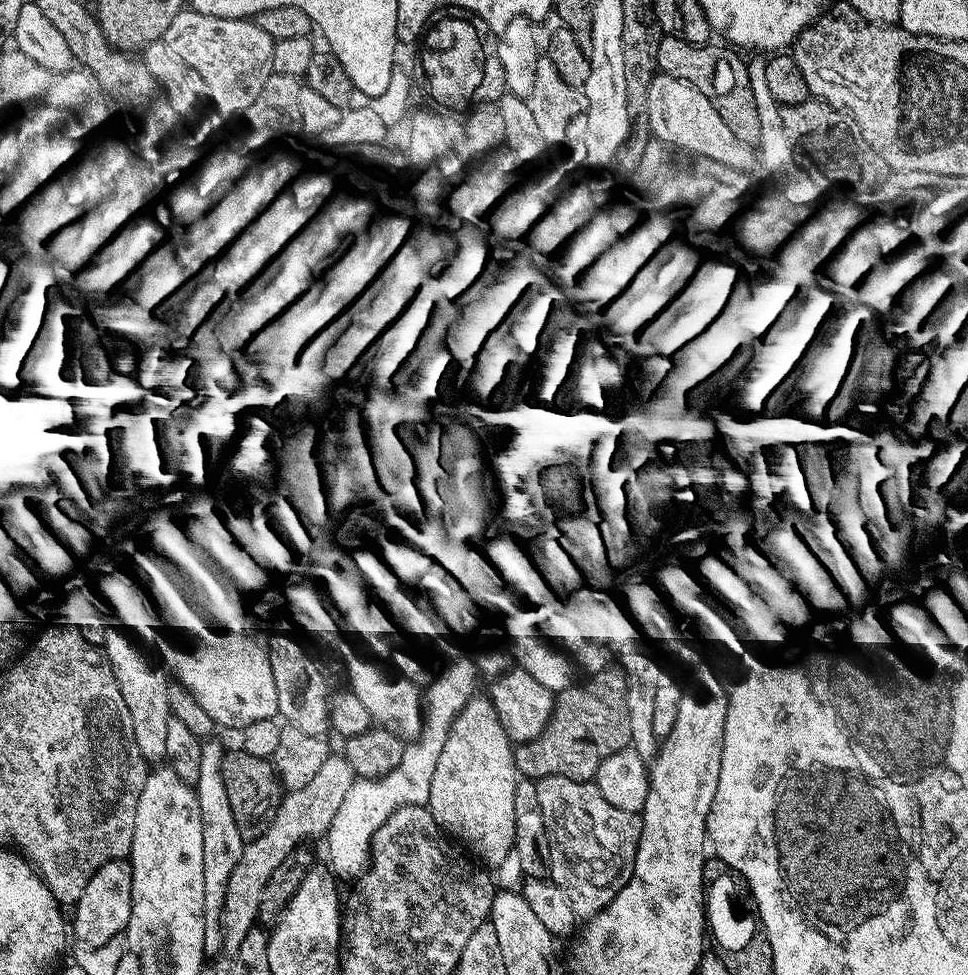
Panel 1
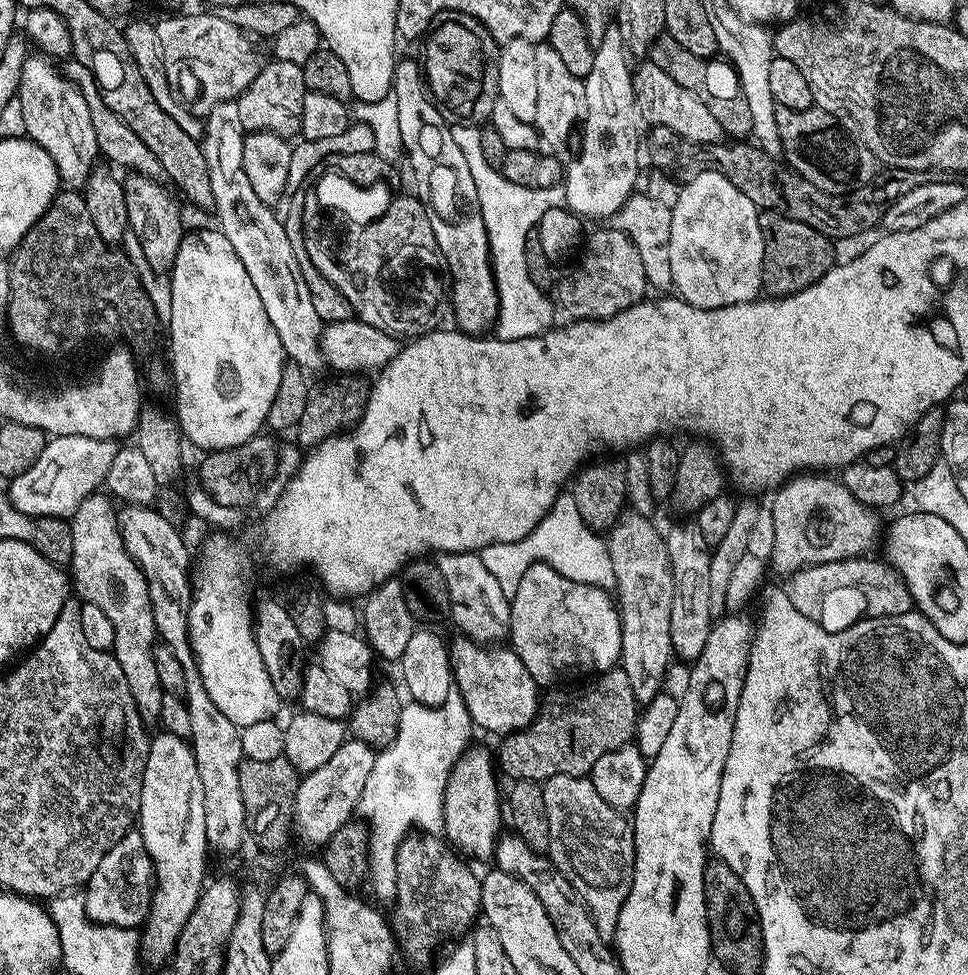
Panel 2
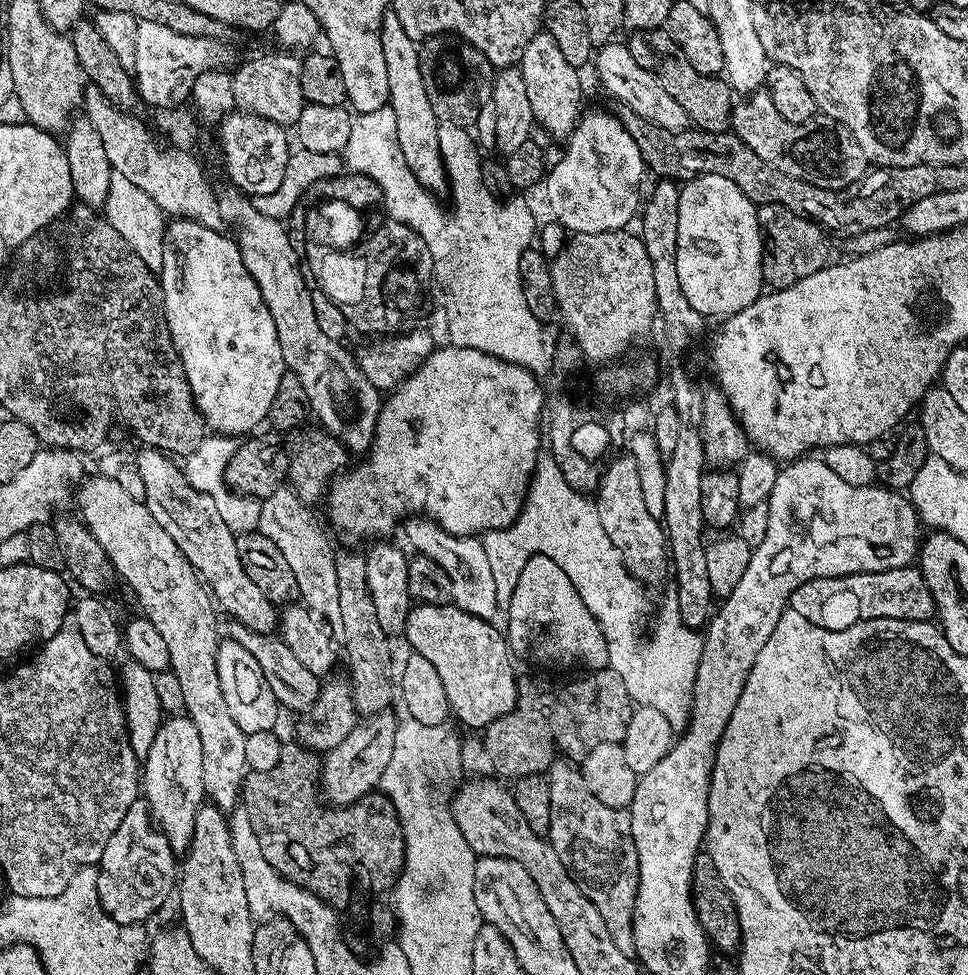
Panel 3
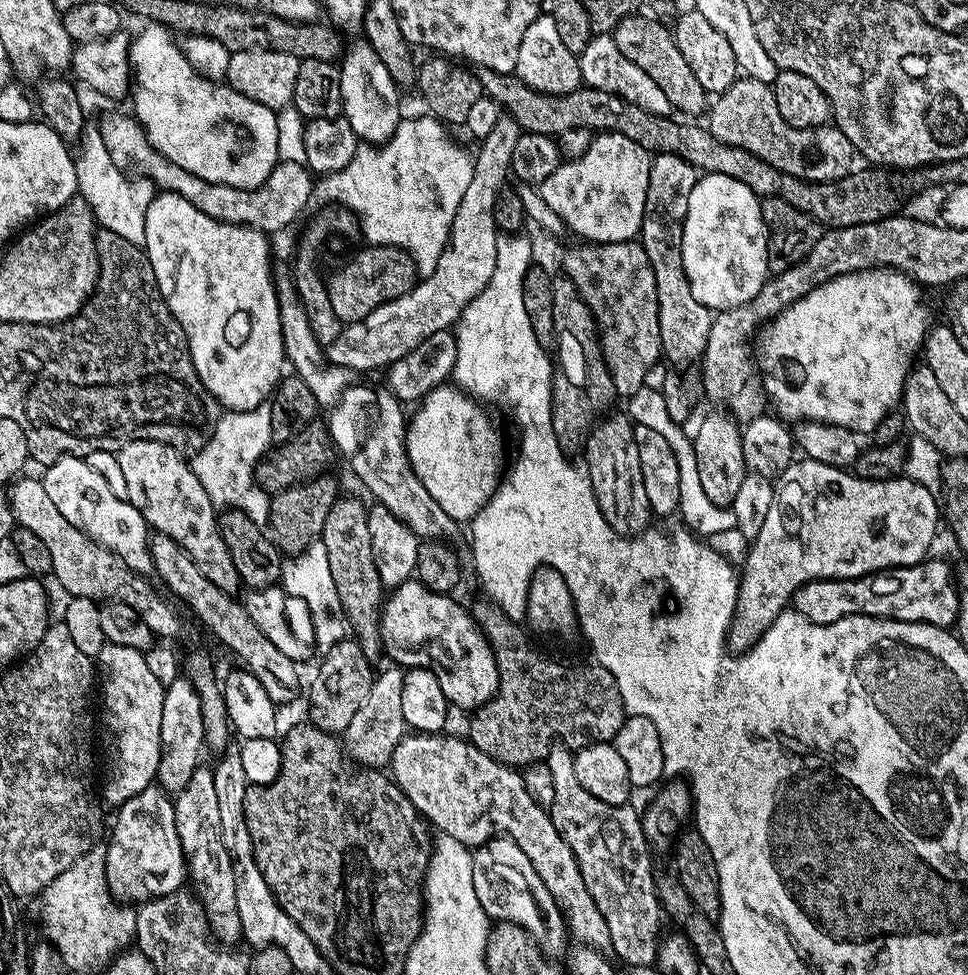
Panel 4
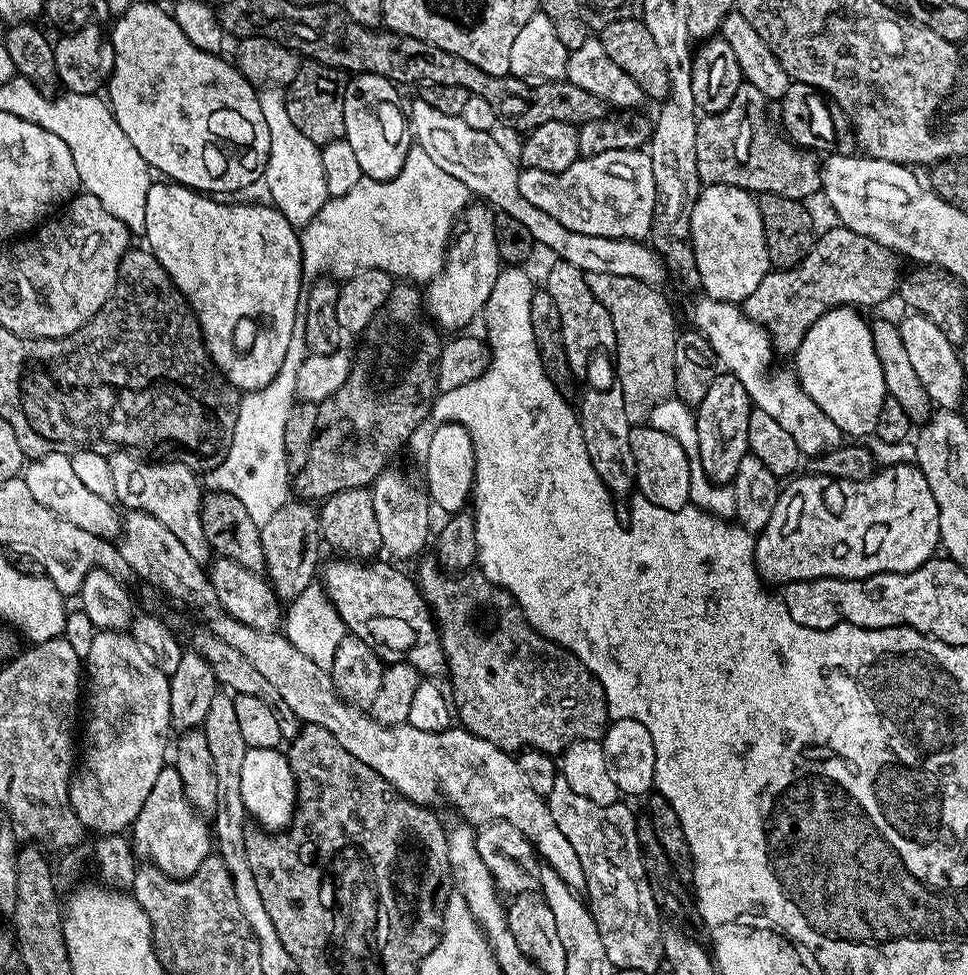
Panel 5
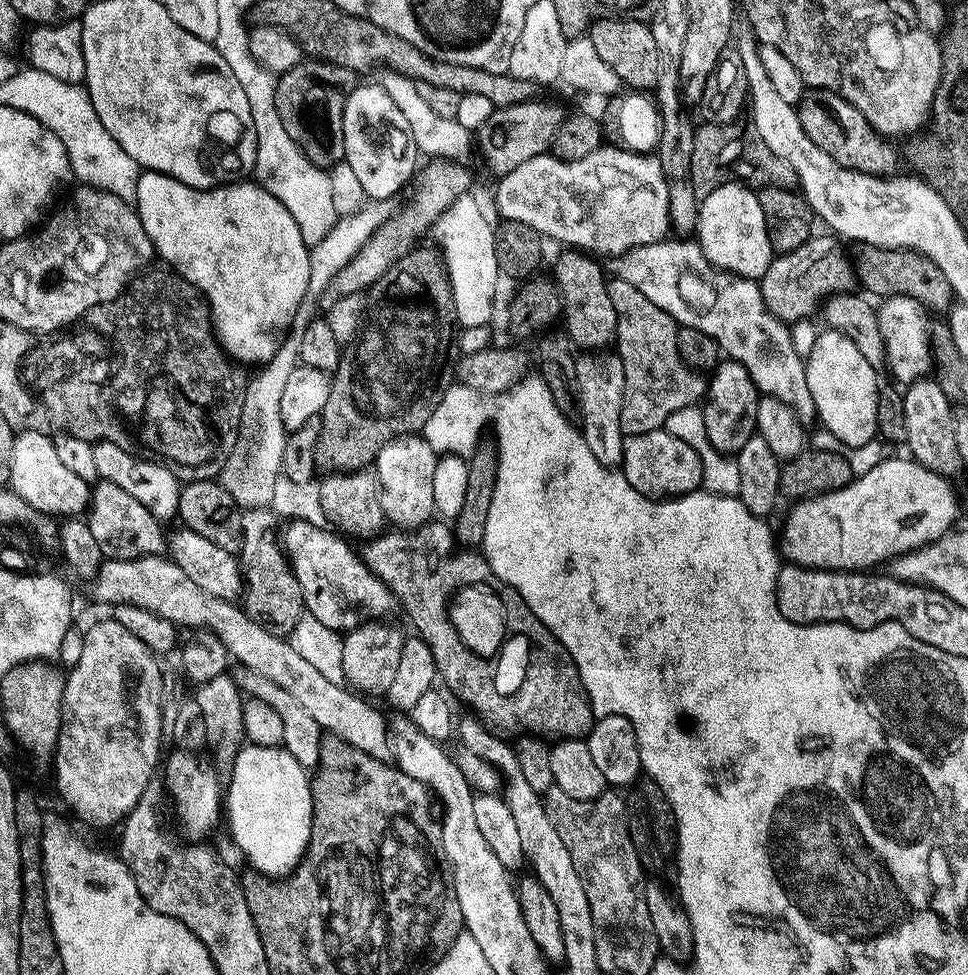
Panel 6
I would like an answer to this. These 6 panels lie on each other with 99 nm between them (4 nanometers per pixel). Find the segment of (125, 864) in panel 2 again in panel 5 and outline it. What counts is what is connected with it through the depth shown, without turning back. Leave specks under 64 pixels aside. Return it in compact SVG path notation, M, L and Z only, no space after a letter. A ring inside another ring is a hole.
M166 766L158 774L146 803L142 805L142 810L138 810L138 818L132 823L130 841L141 861L154 865L167 876L177 878L189 876L202 866L208 856L213 855L213 829L187 800L182 779L174 766Z

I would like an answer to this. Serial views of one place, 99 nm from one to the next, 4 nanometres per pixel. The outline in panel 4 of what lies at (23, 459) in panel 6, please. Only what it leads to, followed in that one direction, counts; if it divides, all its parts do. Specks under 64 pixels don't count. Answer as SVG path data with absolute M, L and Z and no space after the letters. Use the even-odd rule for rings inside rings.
M63 456L43 472L45 474L42 475L41 484L46 494L68 522L83 529L91 540L121 558L136 573L147 576L153 573L150 529L141 511L128 500L118 498L85 459Z

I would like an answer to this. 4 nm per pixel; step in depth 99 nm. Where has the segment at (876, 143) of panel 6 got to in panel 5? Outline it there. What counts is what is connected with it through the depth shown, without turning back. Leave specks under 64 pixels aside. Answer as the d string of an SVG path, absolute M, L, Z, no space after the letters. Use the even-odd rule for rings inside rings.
M799 82L789 83L786 94L778 101L778 108L780 108L780 120L784 123L783 131L793 144L817 154L851 156L857 151L858 141L852 121L820 89Z

